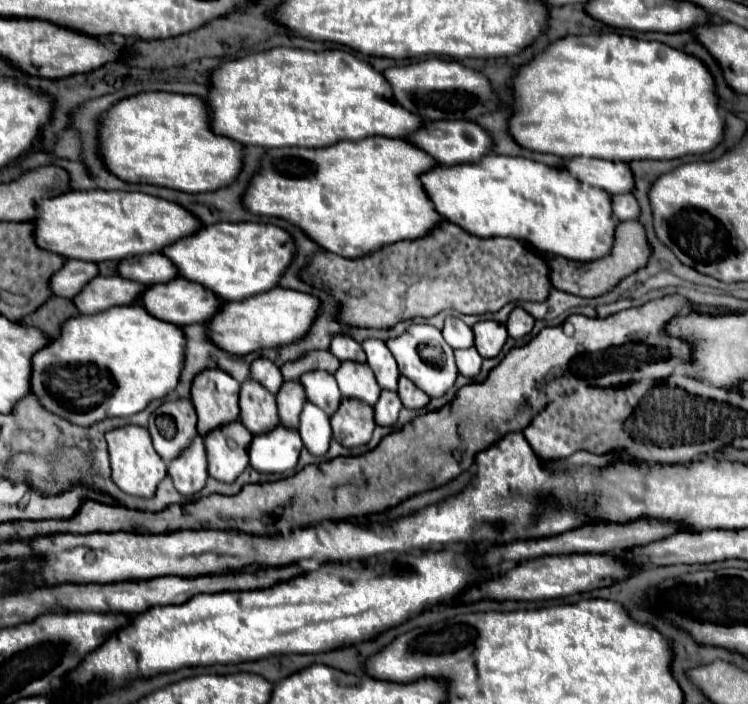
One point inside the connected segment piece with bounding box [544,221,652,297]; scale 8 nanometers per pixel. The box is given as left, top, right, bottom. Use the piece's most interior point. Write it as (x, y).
(632, 250)

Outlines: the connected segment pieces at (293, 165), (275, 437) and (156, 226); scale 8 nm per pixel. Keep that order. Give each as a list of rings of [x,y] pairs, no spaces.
[[[366,137],[366,139],[360,139],[360,141],[340,141],[336,145],[322,147],[322,149],[306,149],[306,147],[270,149],[266,153],[264,161],[262,161],[260,173],[252,179],[248,191],[244,193],[244,205],[254,215],[288,219],[290,223],[302,227],[308,233],[308,237],[314,239],[322,249],[328,249],[328,251],[332,251],[336,255],[342,255],[342,257],[360,257],[360,255],[368,255],[368,251],[376,251],[376,247],[384,247],[384,243],[398,243],[400,239],[420,239],[420,237],[428,235],[428,231],[432,231],[432,223],[444,223],[446,221],[432,207],[432,201],[428,199],[428,195],[424,195],[424,187],[420,183],[420,175],[428,173],[436,165],[438,165],[438,161],[434,157],[430,157],[426,151],[422,151],[420,147],[414,147],[412,143],[408,143],[404,139],[392,139],[392,137]]]
[[[278,425],[268,435],[256,435],[250,445],[250,467],[258,473],[284,473],[296,467],[302,441],[298,431]]]
[[[68,191],[38,203],[36,243],[42,249],[68,259],[108,261],[128,259],[136,255],[160,253],[168,243],[192,235],[204,223],[178,203],[152,197],[140,191]]]

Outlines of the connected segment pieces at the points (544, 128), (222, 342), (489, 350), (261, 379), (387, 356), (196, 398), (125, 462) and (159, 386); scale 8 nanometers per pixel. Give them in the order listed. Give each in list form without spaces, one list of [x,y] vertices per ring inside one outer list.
[[[604,33],[604,35],[570,35],[564,37],[556,43],[552,43],[546,51],[542,51],[534,61],[530,61],[526,67],[518,71],[518,75],[512,81],[516,99],[518,99],[518,109],[514,117],[510,119],[510,133],[514,139],[532,149],[532,151],[542,151],[542,153],[554,153],[558,157],[598,157],[598,159],[624,159],[624,161],[634,161],[634,159],[678,159],[684,155],[704,155],[710,153],[714,147],[718,147],[724,141],[726,135],[726,119],[720,113],[720,97],[716,93],[716,81],[714,75],[708,71],[708,67],[694,55],[688,55],[680,49],[668,47],[658,41],[642,41],[634,39],[628,35],[618,35],[618,33]]]
[[[276,287],[264,295],[254,295],[244,303],[226,303],[224,311],[210,319],[208,335],[220,345],[220,349],[232,355],[246,355],[260,349],[274,349],[288,343],[296,343],[308,335],[316,315],[320,313],[320,299],[310,293]]]
[[[480,321],[474,325],[474,345],[482,357],[496,357],[506,343],[506,325],[498,321]]]
[[[258,357],[258,359],[252,361],[252,365],[250,365],[250,381],[260,383],[272,395],[276,395],[280,385],[284,383],[284,379],[280,375],[280,369],[266,357]]]
[[[366,339],[362,343],[362,349],[368,357],[368,365],[374,371],[374,377],[376,377],[376,383],[380,385],[380,389],[396,391],[400,373],[398,373],[396,361],[394,361],[392,353],[388,351],[386,343],[380,339]]]
[[[206,369],[192,383],[192,403],[198,413],[198,431],[204,437],[212,429],[238,419],[240,383],[220,369]]]
[[[138,425],[116,427],[108,431],[106,441],[108,441],[108,457],[112,467],[112,481],[128,495],[152,499],[156,495],[158,483],[166,477],[166,463],[160,459],[160,455],[156,455],[148,429]]]
[[[138,303],[132,305],[132,307],[112,307],[112,309],[96,313],[96,315],[78,315],[78,317],[68,319],[62,325],[62,335],[60,337],[50,341],[50,345],[46,345],[42,351],[38,351],[32,357],[32,393],[36,393],[40,397],[42,405],[48,411],[52,411],[60,417],[66,417],[68,421],[72,421],[76,425],[92,425],[96,421],[102,421],[104,417],[128,417],[128,415],[144,411],[150,401],[166,397],[170,391],[176,389],[176,385],[180,381],[180,371],[184,369],[184,351],[186,351],[186,335],[182,331],[182,327],[178,327],[174,323],[168,323],[168,321],[162,321],[162,319],[156,319],[154,315],[150,315]]]

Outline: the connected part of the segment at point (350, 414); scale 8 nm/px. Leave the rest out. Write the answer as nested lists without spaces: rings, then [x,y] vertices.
[[[342,399],[330,423],[334,439],[344,447],[366,445],[376,427],[374,409],[358,399]]]

